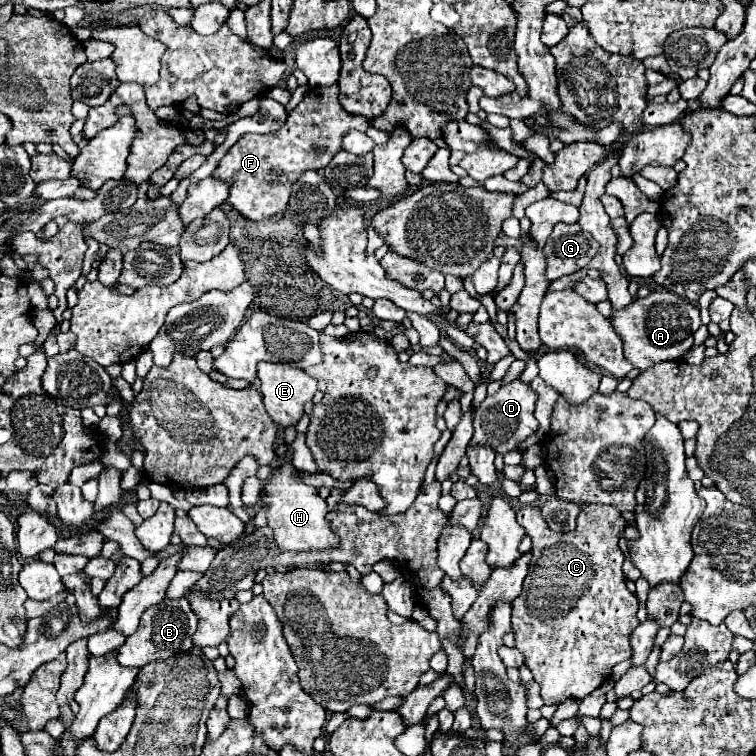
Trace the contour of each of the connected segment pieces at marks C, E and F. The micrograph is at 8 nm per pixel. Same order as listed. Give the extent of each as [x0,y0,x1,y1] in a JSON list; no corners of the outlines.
[[512,504,638,704],[258,362,316,428],[212,84,368,220]]

